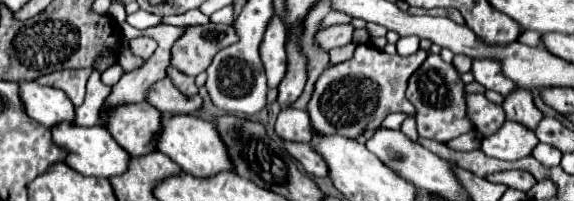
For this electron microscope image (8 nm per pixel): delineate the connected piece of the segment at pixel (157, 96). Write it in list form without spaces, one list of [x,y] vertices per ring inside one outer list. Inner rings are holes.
[[[169,78],[159,80],[149,88],[147,92],[147,102],[155,106],[159,112],[169,112],[169,114],[195,114],[201,108],[201,96],[185,96],[179,92]]]

